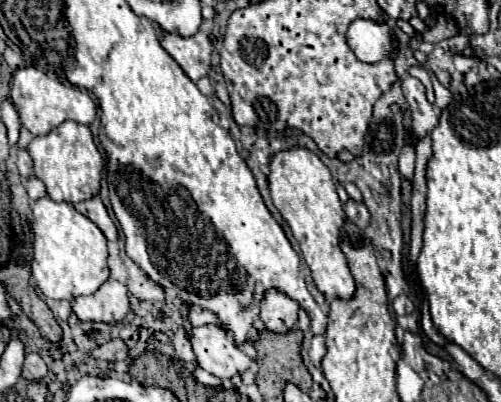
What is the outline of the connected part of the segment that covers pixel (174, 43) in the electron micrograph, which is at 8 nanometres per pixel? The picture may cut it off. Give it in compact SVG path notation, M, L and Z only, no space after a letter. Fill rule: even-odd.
M203 29L191 37L181 37L179 33L165 33L161 47L179 63L187 77L197 83L211 69L211 41Z

